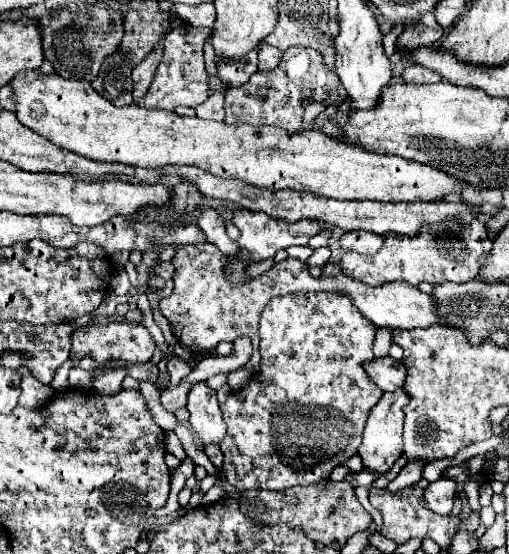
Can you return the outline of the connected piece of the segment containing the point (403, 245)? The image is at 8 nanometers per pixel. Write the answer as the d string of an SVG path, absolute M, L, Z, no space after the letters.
M473 217L469 225L457 225L455 221L451 221L447 223L445 233L437 231L435 225L425 225L415 237L395 233L389 233L387 237L393 237L397 241L383 243L383 247L371 257L353 251L347 252L340 261L343 275L353 277L371 287L379 287L391 281L405 281L409 285L419 285L423 281L433 285L443 281L465 283L479 275L483 267L481 257L493 249L493 241L487 235L487 227L477 217Z

